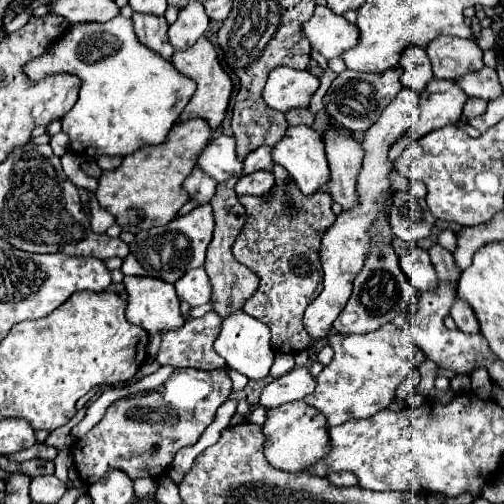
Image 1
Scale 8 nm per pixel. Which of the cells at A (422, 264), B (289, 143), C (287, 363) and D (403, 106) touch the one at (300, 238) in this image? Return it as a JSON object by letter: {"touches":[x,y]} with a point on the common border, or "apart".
{"A":"apart","B":{"touches":[301,190]},"C":{"touches":[285,352]},"D":{"touches":[322,284]}}

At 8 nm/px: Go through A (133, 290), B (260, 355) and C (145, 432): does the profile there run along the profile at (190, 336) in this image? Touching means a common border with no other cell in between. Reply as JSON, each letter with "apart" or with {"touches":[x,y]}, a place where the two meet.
{"A":{"touches":[175,329]},"B":{"touches":[213,345]},"C":{"touches":[214,368]}}

